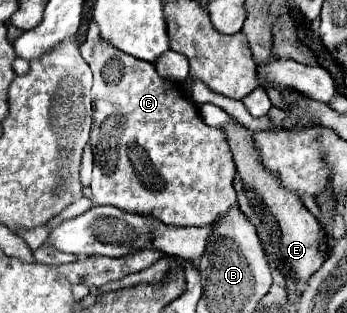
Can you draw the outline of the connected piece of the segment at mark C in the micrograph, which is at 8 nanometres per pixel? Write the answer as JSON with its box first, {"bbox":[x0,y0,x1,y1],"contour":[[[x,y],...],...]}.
{"bbox":[90,37,236,227],"contour":[[[102,37],[94,45],[90,69],[94,73],[94,123],[90,131],[90,145],[94,151],[94,173],[90,187],[94,205],[114,205],[130,213],[150,213],[162,223],[178,227],[202,227],[214,223],[236,205],[236,191],[232,187],[236,165],[226,143],[226,135],[222,129],[208,127],[202,121],[196,103],[188,99],[182,85],[162,79],[154,65],[130,57]]]}

